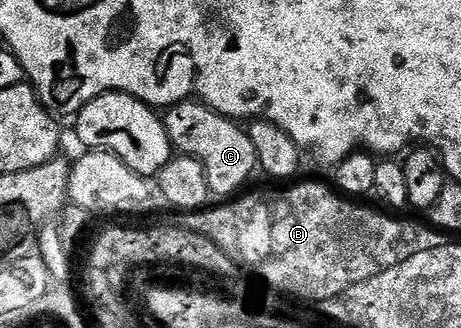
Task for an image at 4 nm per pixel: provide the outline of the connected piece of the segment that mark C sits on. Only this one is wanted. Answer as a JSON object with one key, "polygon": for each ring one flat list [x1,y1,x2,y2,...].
{"polygon":[[194,98,173,105,164,113,163,119,174,149,182,156,195,158,195,162,203,166,207,186,214,197,236,197,244,189,241,187,252,178,253,172,258,171,255,142,251,142,248,131,238,121,220,116,200,100]]}

